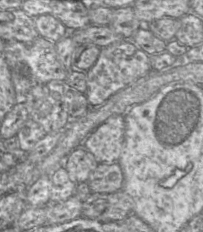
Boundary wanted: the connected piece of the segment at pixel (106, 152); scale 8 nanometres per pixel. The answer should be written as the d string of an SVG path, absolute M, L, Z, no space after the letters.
M111 116L98 126L83 142L98 163L118 162L124 147L125 118Z

